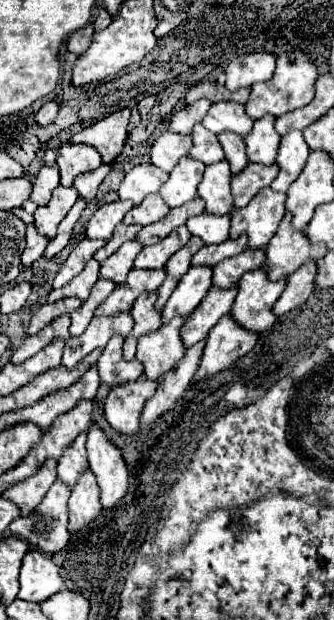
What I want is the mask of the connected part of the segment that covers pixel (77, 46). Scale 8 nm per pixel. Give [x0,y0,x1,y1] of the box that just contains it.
[68,24,94,54]

